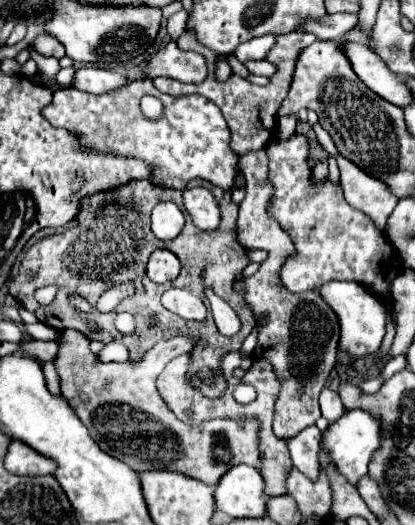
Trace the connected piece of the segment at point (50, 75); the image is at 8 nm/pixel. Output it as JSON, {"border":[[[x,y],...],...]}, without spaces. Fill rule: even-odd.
{"border":[[[29,46],[31,50],[31,58],[37,62],[37,76],[41,78],[41,82],[47,86],[47,88],[53,88],[57,86],[57,72],[61,70],[59,66],[59,60],[57,58],[45,58],[45,56],[37,56],[37,52],[33,52],[33,48]]]}

